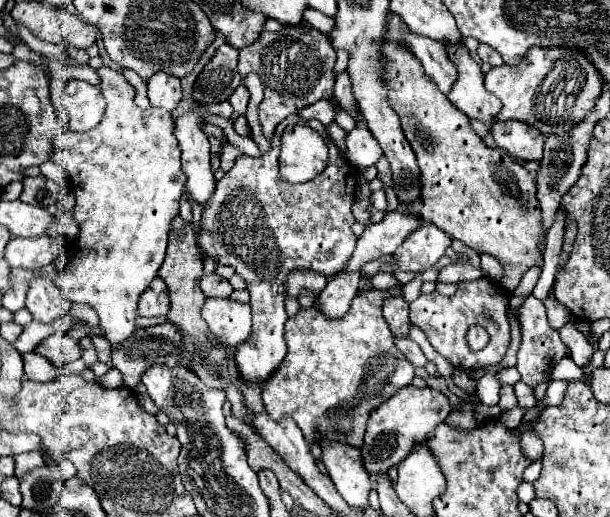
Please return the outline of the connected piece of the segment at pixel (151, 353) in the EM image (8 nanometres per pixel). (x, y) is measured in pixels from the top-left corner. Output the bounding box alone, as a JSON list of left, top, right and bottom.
[112,323,182,389]

